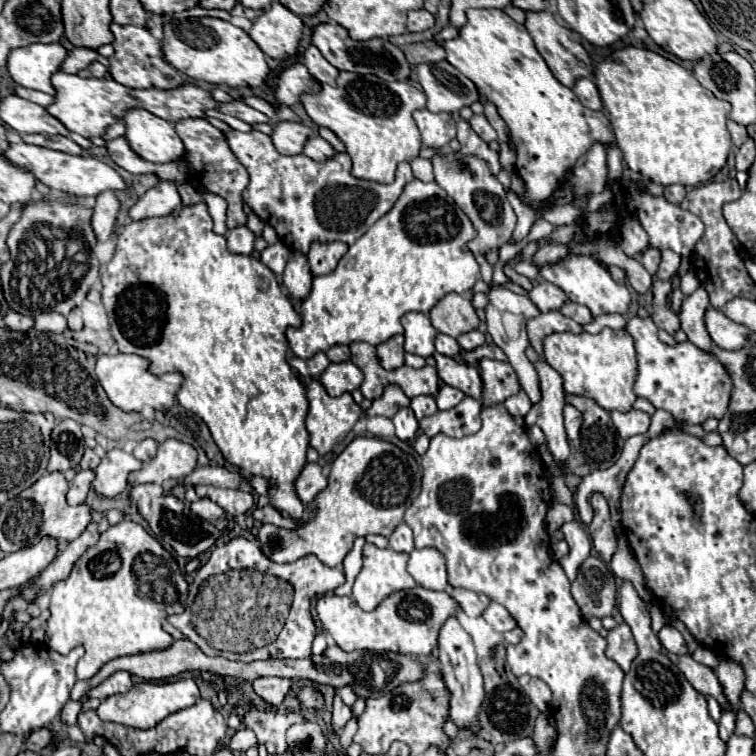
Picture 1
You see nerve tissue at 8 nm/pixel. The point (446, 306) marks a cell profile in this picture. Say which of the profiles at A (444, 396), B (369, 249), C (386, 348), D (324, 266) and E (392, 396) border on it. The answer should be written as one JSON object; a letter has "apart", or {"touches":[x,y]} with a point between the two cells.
{"A":"apart","B":{"touches":[447,294]},"C":"apart","D":"apart","E":"apart"}

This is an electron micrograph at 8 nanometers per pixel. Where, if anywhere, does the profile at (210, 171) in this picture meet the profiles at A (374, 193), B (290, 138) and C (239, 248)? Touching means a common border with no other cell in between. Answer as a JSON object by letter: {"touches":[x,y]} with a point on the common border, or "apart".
{"A":{"touches":[242,166]},"B":"apart","C":{"touches":[236,226]}}

